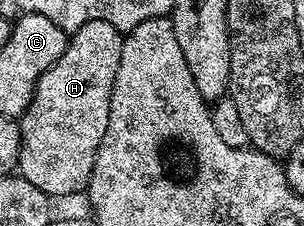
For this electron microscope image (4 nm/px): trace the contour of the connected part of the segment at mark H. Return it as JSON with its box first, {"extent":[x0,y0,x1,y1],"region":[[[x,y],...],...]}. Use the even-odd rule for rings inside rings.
{"extent":[18,21,124,197],"region":[[[86,21],[86,25],[82,25],[78,30],[71,32],[66,49],[62,53],[62,57],[58,57],[58,61],[54,61],[54,65],[50,65],[50,69],[46,69],[46,73],[42,73],[42,77],[38,81],[38,85],[34,89],[34,97],[30,101],[30,105],[26,109],[26,113],[20,116],[18,126],[20,129],[20,158],[18,160],[18,175],[36,186],[46,196],[55,197],[55,195],[76,195],[85,190],[90,181],[90,173],[94,169],[94,157],[98,153],[98,149],[102,145],[102,137],[106,133],[106,125],[110,121],[110,97],[114,89],[114,77],[118,77],[118,65],[122,61],[122,45],[124,44],[124,35],[115,27],[110,25],[110,21]]]}

